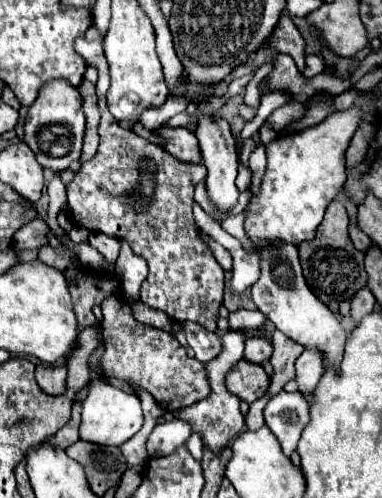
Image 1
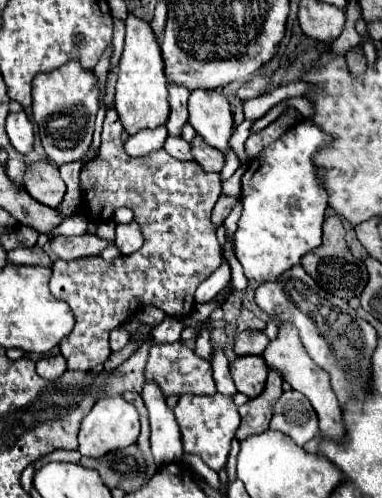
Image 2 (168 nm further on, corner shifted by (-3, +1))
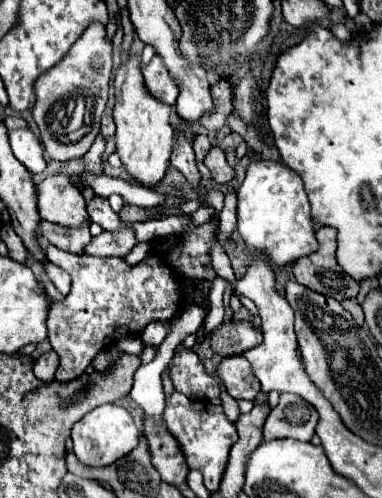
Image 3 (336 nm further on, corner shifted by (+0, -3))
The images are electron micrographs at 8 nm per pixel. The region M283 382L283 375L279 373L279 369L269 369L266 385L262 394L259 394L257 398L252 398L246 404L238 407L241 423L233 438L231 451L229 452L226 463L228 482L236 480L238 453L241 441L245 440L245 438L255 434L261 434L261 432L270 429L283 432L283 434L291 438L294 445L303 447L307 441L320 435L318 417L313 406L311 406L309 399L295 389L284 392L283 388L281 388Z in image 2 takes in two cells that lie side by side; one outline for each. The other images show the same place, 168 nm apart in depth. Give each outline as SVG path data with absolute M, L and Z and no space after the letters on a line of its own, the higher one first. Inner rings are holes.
M269 369L262 394L238 407L241 423L233 438L231 451L226 463L228 482L236 480L236 465L241 441L270 429L273 408L277 400L284 394L283 388L281 388L283 382L283 375L279 373L279 369Z
M291 389L277 400L273 408L270 430L283 432L294 445L303 445L320 435L318 417L309 399Z

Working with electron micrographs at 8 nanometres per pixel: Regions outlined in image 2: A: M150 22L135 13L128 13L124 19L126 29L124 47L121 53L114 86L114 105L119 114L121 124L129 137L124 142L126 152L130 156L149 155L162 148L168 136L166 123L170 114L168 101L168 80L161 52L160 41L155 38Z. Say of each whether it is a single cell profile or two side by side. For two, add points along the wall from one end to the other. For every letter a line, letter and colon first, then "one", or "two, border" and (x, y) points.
A: two, border (165, 125), (145, 127), (129, 135)

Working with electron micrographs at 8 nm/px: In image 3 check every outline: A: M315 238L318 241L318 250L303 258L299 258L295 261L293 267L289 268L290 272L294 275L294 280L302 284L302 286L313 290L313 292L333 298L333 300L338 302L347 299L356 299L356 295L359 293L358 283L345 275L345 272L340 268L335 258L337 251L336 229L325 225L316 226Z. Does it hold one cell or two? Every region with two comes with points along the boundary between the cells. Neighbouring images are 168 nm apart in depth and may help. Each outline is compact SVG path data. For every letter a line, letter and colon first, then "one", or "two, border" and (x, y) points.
A: one

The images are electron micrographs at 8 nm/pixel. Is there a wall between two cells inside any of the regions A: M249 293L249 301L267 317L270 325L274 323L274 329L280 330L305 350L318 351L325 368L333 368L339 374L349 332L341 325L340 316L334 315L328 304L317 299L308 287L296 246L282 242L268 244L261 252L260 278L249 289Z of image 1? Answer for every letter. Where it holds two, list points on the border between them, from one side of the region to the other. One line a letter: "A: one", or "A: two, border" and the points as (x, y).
A: one

